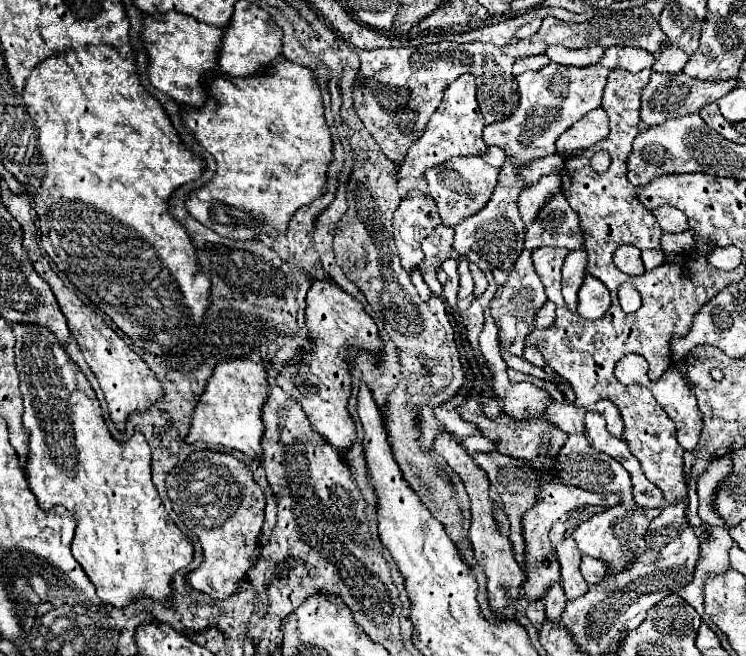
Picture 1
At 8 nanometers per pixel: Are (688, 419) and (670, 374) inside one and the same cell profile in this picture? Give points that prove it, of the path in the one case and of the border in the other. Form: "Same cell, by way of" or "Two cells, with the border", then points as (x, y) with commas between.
Same cell, by way of (672, 397)

